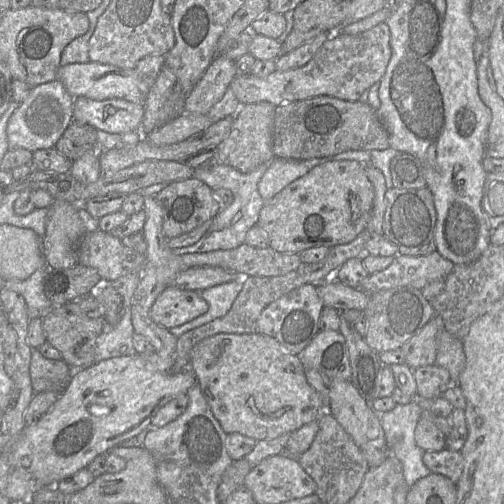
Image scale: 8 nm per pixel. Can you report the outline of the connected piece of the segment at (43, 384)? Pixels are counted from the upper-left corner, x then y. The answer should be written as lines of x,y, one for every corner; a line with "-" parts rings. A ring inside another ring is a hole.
36,348
32,349
29,372
35,393
62,393
74,371
64,360
45,358

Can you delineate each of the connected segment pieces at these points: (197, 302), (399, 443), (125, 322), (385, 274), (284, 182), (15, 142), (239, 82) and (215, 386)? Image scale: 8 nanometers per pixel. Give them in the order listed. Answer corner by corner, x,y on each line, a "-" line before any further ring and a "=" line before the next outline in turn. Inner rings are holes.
170,286
155,300
150,316
155,323
169,330
205,314
208,308
199,292
=
411,402
396,404
392,410
379,415
389,452
400,460
408,487
431,473
422,460
425,451
415,441
421,412
418,403
=
130,308
115,326
104,320
103,330
96,340
95,363
136,353
133,346
134,333
=
436,250
421,256
398,254
384,270
369,274
359,288
367,294
402,286
422,290
430,281
446,279
454,265
=
273,158
258,183
258,190
264,200
269,200
309,170
302,160
=
59,80
33,87
8,121
9,149
26,149
33,153
40,149
54,148
73,121
74,99
=
386,22
355,35
335,32
304,66
274,71
264,76
236,76
229,87
241,105
269,102
275,107
317,96
330,96
344,101
359,101
364,91
380,81
385,74
392,52
390,29
=
258,332
218,333
198,342
191,352
190,370
204,394
211,411
228,435
239,433
256,441
292,434
317,421
325,410
325,400
308,383
298,355
290,353
275,338

